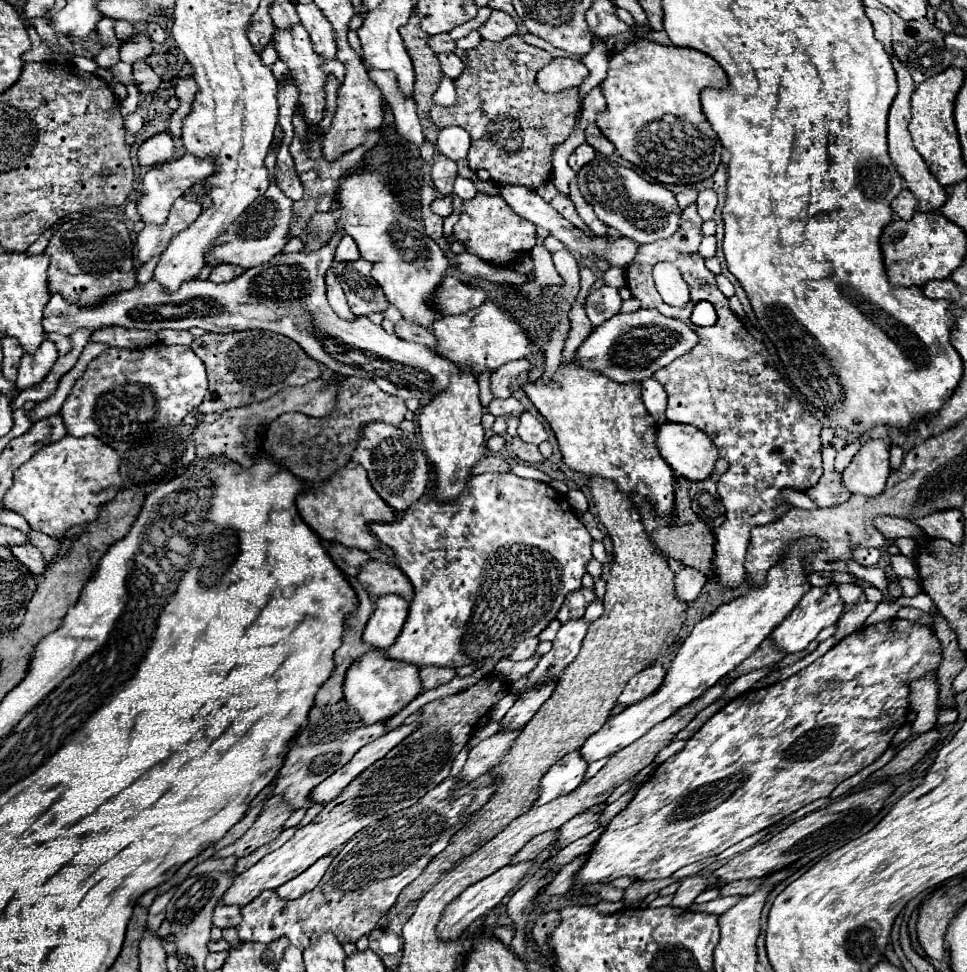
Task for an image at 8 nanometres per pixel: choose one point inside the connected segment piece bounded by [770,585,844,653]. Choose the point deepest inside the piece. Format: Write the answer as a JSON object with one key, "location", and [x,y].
{"location":[819,608]}

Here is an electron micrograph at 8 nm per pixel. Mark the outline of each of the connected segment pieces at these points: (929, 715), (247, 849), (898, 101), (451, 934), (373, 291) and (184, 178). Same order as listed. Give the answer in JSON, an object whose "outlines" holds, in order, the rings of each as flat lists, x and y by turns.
{"outlines":[[[928,673,926,677,912,681,910,689,912,689,910,707,912,707,912,711,916,711,916,721,912,723,912,733,922,735,936,727,936,711,938,711,936,673]],[[280,797,268,799,262,807,262,813,254,821,254,825,236,843,228,845,226,849,220,849,216,855,218,857,228,857,228,855,246,857,254,849,276,839,282,833,282,825,288,815,290,815,290,809,288,805,284,805,284,801,280,801]],[[892,55,892,65,894,65,896,75,898,75,898,95,896,95,896,99,894,99,892,107,890,107,890,115,888,115,888,147,890,147,890,155,894,159,894,165,896,165,898,173,906,181,908,189,918,199,916,211,922,211,922,213,938,211,946,203,948,195,946,195,944,187,940,187,936,177,930,173,930,169,926,167,922,155,914,149,912,139,910,139,910,131,908,131,908,123,910,123,910,117,912,117,912,113,910,113,910,97,914,93,914,81,912,81,908,69,900,63,900,59,896,55]],[[518,861,518,863,510,863,500,867,498,871,494,871,492,875,488,875,486,879,474,883,472,887,468,887,458,899,454,899,448,909,444,911,440,925,438,925,438,933,442,935,444,941,456,941,460,937,460,933,464,929,468,929,474,921,478,921,484,913,488,913,492,907,496,907,510,891,514,891,518,887,518,883,528,875,528,871,532,869,534,861]],[[364,259,336,263,336,277,342,281,342,289,354,315,382,313,388,307,388,299,380,285,372,279,370,271,372,265]],[[186,153,178,161,168,161,168,163,162,163,162,165,152,167,144,175,142,195,138,199,138,211,142,215,142,221,144,223,158,223,158,225,162,225,168,219,168,213,172,209,172,203,180,195,184,195,184,191,188,187,192,187,192,183,198,183,204,177,210,177,212,173,216,173,216,169,212,169,212,161,204,161,200,157,192,157,190,153]]]}

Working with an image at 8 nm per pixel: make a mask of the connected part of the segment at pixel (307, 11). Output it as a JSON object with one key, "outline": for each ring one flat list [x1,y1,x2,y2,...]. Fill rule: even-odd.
{"outline":[[314,3,308,5,296,5,296,11,300,15,302,27,308,31,312,39,312,47,320,57,324,59,334,59,336,57,336,39,332,25,326,21,326,17,320,13,320,9]]}

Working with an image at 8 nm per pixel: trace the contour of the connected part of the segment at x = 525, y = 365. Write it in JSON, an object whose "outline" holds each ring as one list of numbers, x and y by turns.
{"outline":[[518,359,518,361,506,363,500,369,496,369,494,375,492,375,492,383,490,383,492,395,496,399,508,399,510,397,510,385,516,381,516,377,520,373,524,373,528,369,530,369,530,361,528,359]]}

